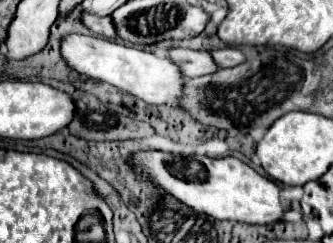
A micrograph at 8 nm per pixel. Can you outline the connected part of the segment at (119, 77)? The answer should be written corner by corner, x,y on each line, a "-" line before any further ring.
72,34
62,38
62,56
68,62
68,66
74,68
76,72
94,80
108,82
148,104
178,106
178,102
182,100
186,76
178,70
178,64
166,56
156,56
154,52
118,44
116,40
82,36
82,34

